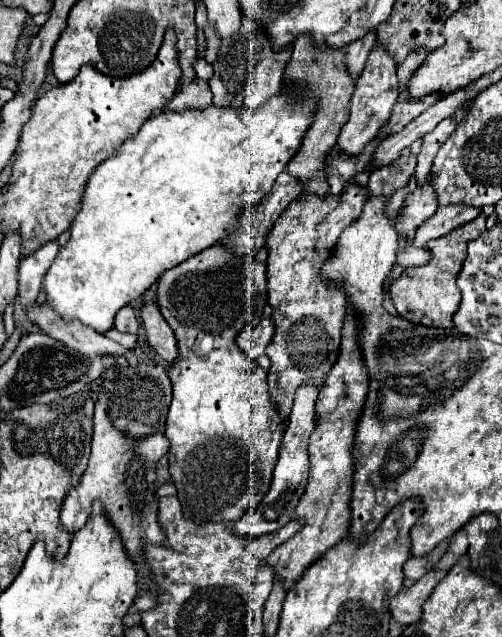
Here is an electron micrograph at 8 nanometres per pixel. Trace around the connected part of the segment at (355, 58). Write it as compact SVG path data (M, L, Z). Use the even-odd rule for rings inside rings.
M369 32L363 40L357 40L355 44L349 44L347 46L347 56L345 56L345 62L347 62L347 74L357 80L359 74L363 72L365 68L365 62L369 58L369 52L373 50L375 46L375 32Z

